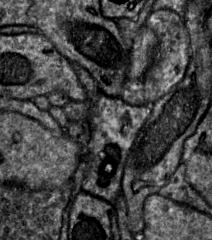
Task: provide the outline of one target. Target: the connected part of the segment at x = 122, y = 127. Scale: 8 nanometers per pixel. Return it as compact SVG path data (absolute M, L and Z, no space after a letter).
M99 92L90 108L90 140L84 150L87 169L82 190L114 205L121 192L125 163L131 147L146 120L152 113L151 104L133 106L120 97L110 97Z

